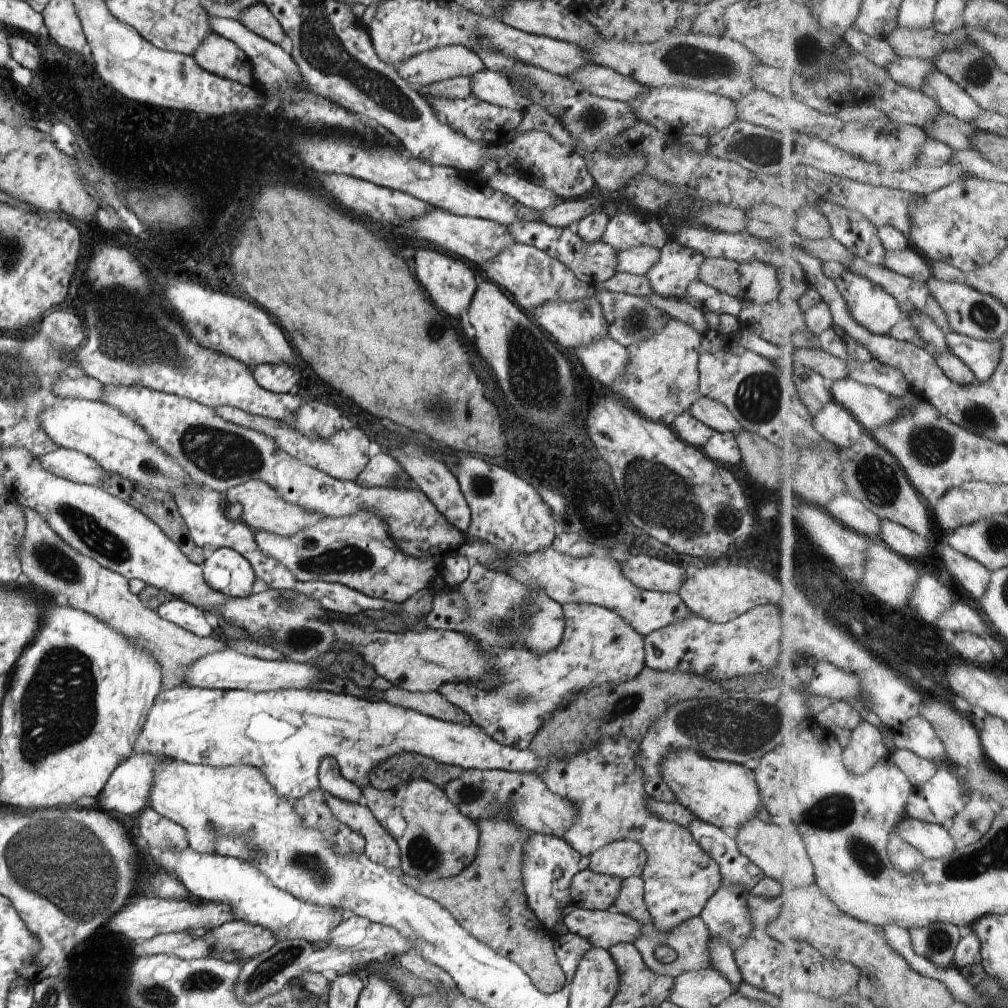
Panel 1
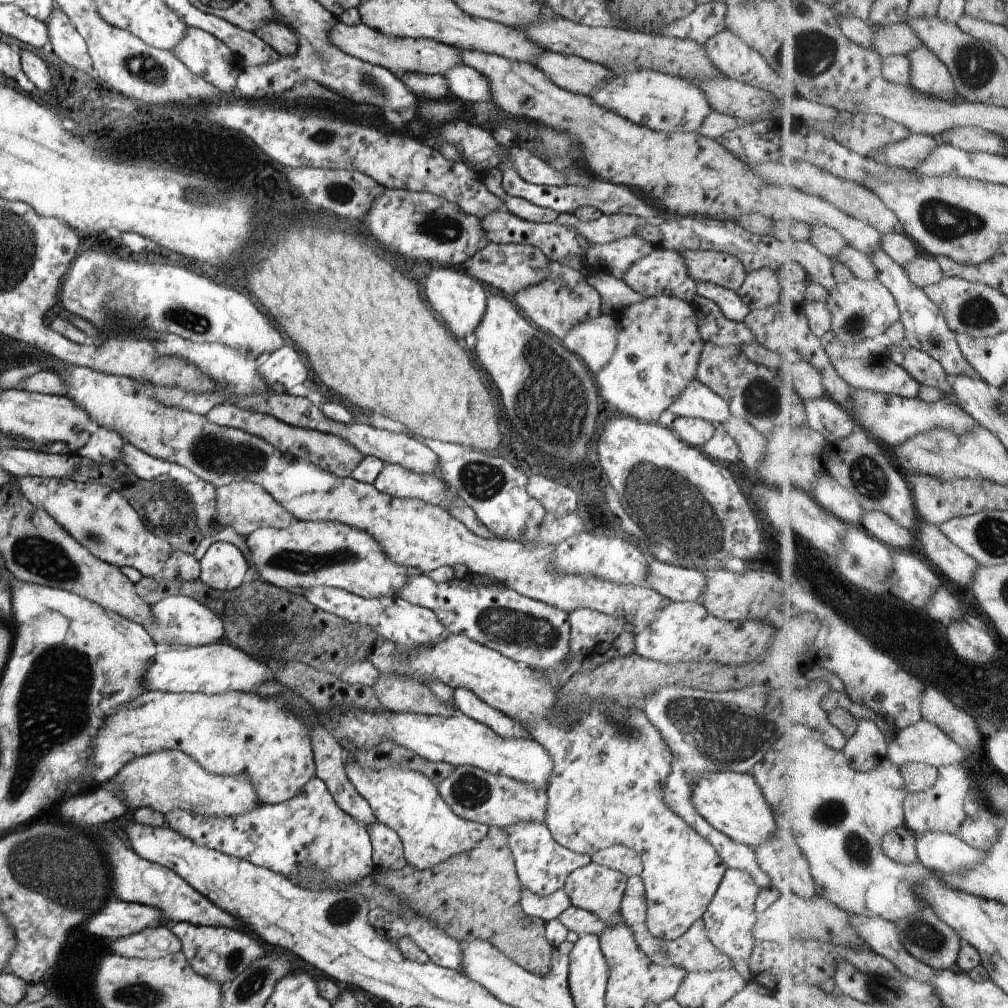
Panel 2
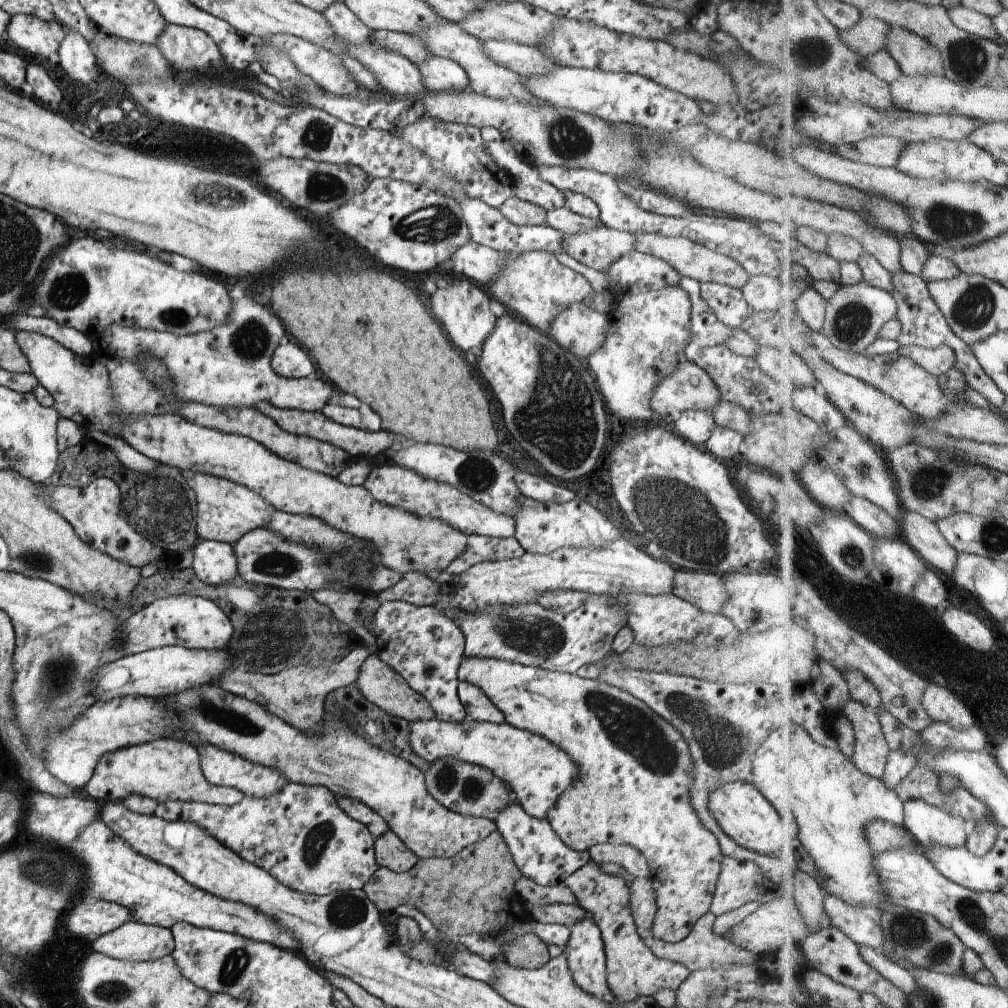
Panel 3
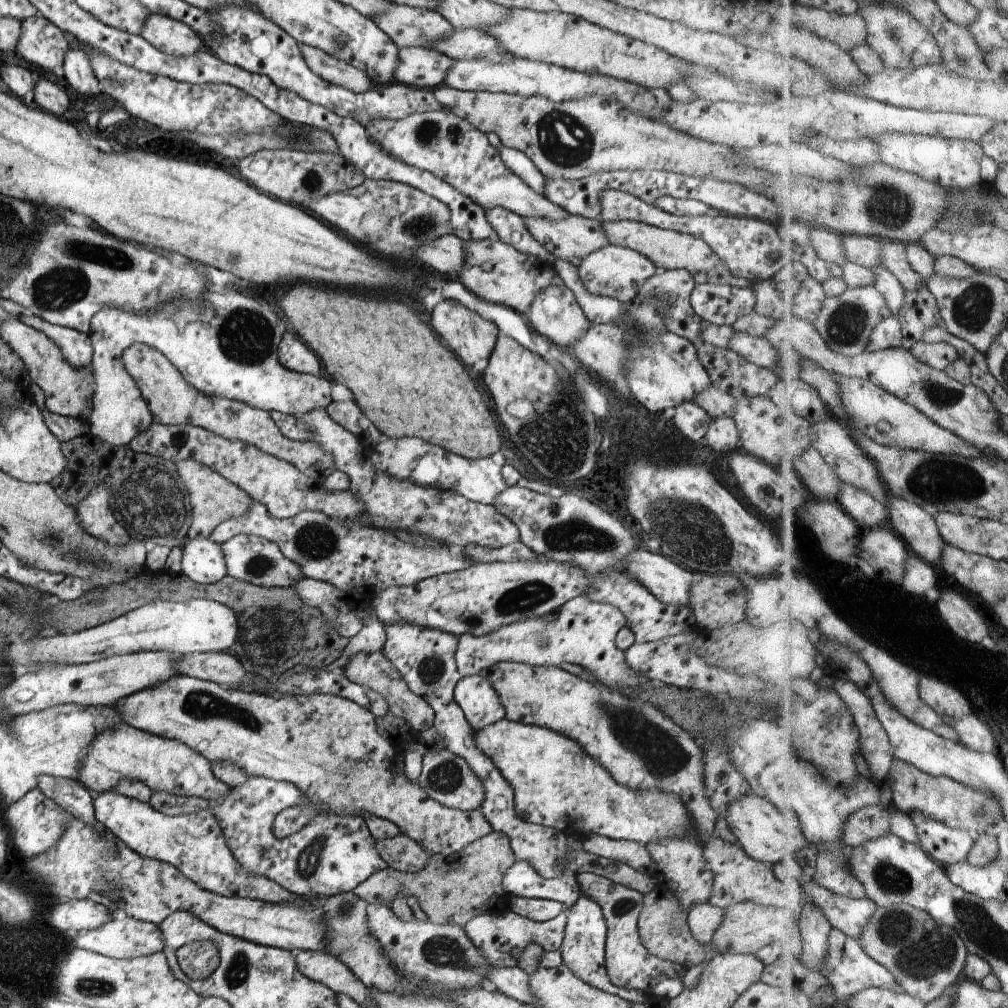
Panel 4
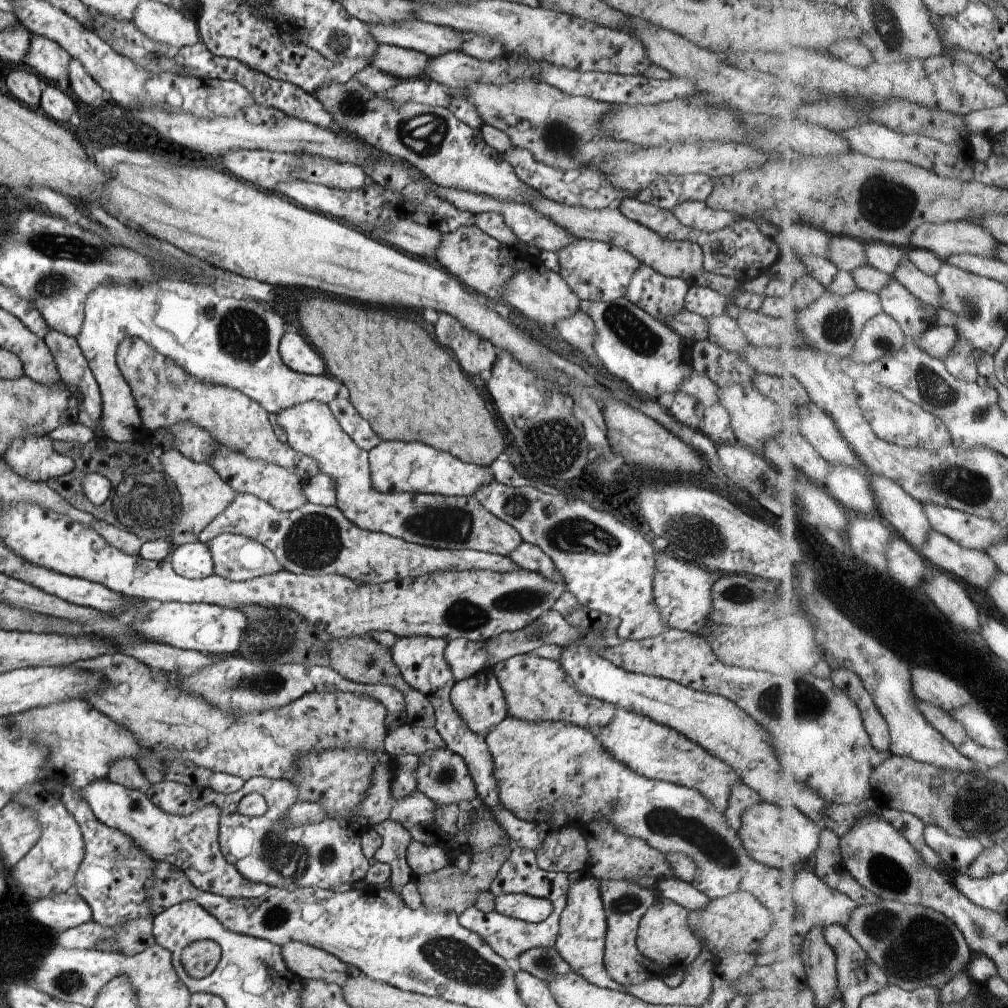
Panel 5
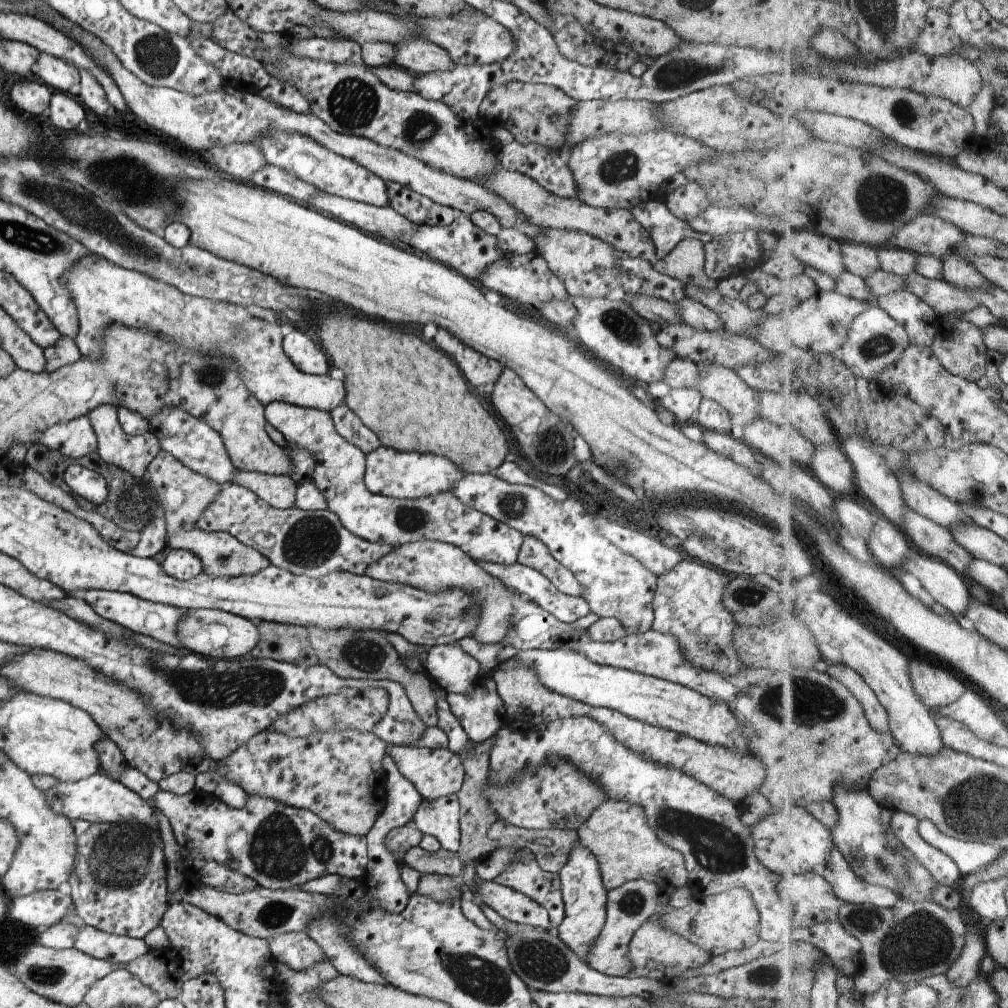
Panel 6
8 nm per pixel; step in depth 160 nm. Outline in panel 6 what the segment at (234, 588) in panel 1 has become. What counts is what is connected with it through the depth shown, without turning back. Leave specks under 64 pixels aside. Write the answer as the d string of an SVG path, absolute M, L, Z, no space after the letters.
M168 548L160 556L164 572L181 581L187 581L203 572L200 558L190 550Z

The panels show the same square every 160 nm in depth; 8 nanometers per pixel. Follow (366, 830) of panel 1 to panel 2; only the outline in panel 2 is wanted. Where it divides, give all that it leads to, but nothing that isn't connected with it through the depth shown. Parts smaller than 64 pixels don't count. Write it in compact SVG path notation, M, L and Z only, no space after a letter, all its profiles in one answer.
M380 822L365 825L372 845L372 860L380 870L400 870L407 866L400 837Z

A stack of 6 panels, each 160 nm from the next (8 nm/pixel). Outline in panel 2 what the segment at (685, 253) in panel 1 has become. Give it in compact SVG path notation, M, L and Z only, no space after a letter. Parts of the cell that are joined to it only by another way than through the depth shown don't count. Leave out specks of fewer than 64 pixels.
M656 248L656 250L637 260L624 275L622 279L626 284L638 294L646 297L673 296L680 299L688 299L690 305L697 295L696 283L690 278L688 267L685 266L685 260L681 251L674 249Z

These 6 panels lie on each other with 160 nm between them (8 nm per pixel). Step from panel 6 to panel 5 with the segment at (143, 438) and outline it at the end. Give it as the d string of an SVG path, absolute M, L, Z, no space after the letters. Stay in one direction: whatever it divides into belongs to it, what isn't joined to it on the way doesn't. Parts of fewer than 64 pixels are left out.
M50 329L43 340L54 358L61 380L68 388L72 388L72 392L78 396L78 402L80 402L80 404L78 404L79 422L83 423L84 426L92 430L92 432L95 432L96 436L102 435L102 428L100 428L100 420L102 418L100 390L88 367L86 358L82 355L82 350L80 350L77 338Z

